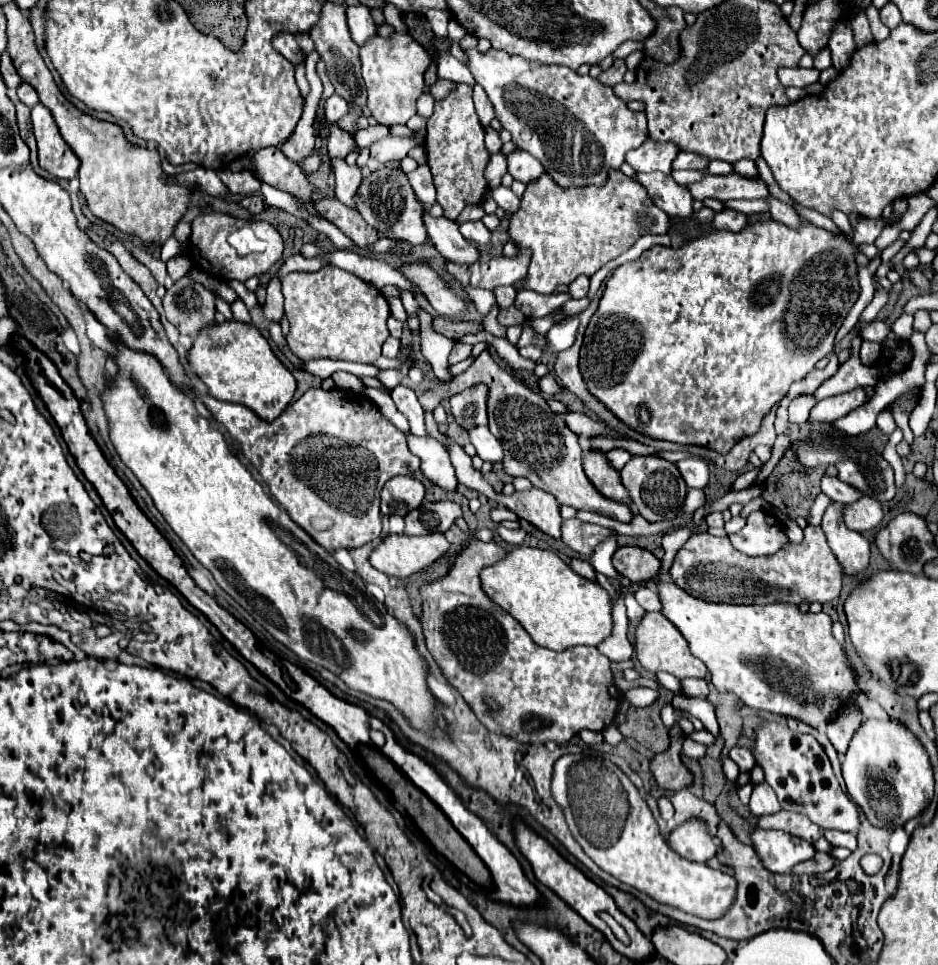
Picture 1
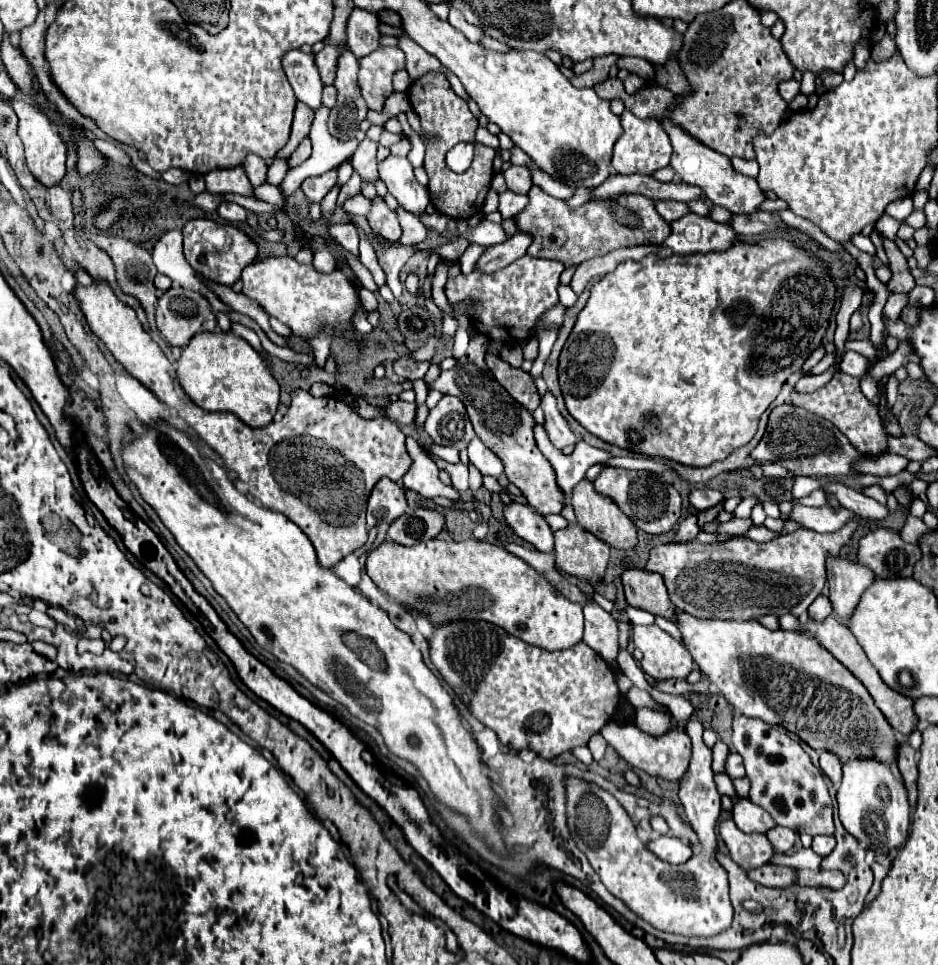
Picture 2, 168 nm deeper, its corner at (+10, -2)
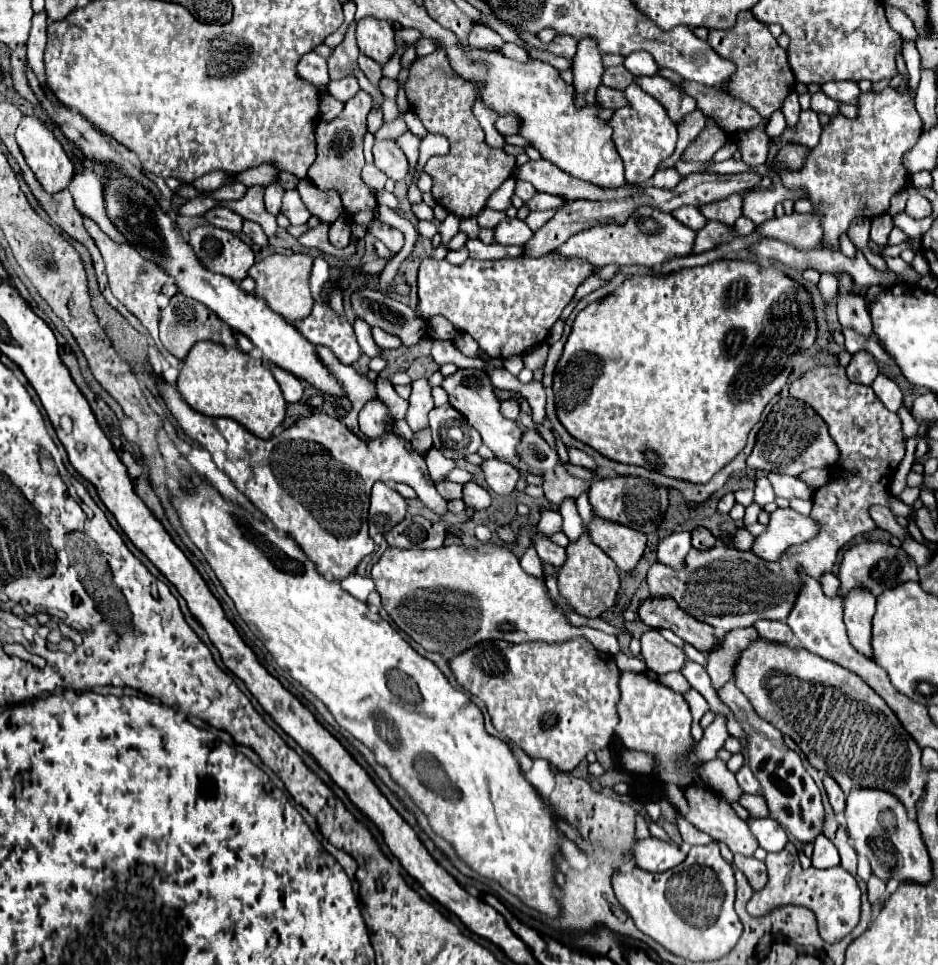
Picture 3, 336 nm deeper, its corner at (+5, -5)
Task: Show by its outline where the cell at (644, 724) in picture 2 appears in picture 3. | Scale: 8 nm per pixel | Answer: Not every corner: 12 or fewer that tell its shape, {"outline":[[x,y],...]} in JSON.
{"outline":[[621,674],[623,748],[653,758],[667,800],[733,854],[749,826],[687,764],[697,742],[683,694]]}

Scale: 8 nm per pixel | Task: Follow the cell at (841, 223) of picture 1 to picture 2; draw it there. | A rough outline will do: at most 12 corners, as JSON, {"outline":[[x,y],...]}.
{"outline":[[858,233],[851,242],[860,251],[872,256],[876,248],[869,236]]}

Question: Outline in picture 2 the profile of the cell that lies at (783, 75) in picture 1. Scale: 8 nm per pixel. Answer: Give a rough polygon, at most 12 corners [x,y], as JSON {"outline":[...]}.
{"outline":[[796,79],[780,83],[780,95],[790,103],[800,93],[800,83]]}

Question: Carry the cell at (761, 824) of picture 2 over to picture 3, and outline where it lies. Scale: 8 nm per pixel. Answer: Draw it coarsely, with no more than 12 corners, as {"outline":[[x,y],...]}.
{"outline":[[749,818],[749,828],[765,852],[789,842],[773,818]]}

